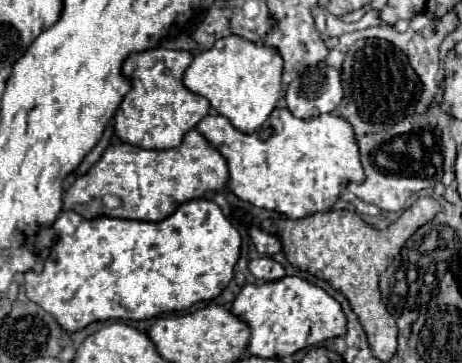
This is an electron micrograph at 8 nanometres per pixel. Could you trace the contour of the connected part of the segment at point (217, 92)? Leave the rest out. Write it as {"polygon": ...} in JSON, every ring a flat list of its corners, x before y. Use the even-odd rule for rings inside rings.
{"polygon":[[234,35,234,41,216,41,212,49,198,53,184,73,184,85,210,101,242,133,254,133,282,97,282,59,274,49]]}

